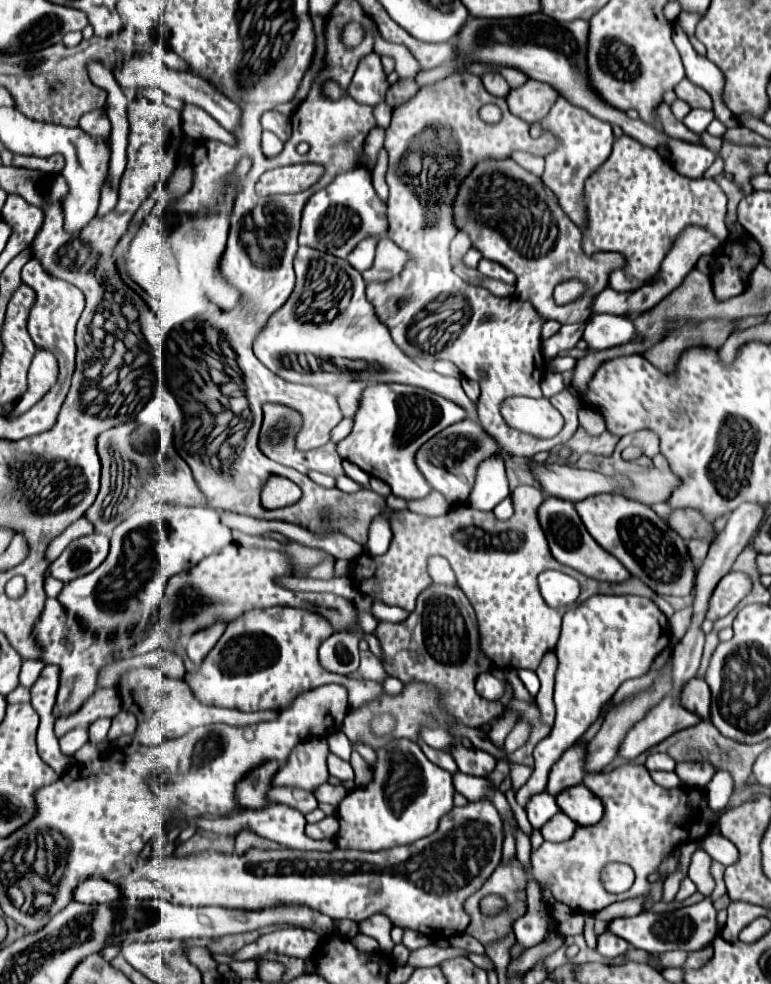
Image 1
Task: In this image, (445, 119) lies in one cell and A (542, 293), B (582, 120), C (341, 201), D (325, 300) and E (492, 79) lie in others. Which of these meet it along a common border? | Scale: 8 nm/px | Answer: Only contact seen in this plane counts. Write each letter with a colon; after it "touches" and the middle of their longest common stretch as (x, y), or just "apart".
A: touches (462, 184)
B: touches (540, 136)
C: touches (387, 218)
D: touches (385, 325)
E: touches (489, 91)

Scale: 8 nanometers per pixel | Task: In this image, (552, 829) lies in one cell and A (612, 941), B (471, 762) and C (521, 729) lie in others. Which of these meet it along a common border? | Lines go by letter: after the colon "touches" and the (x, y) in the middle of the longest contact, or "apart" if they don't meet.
A: apart
B: apart
C: apart

